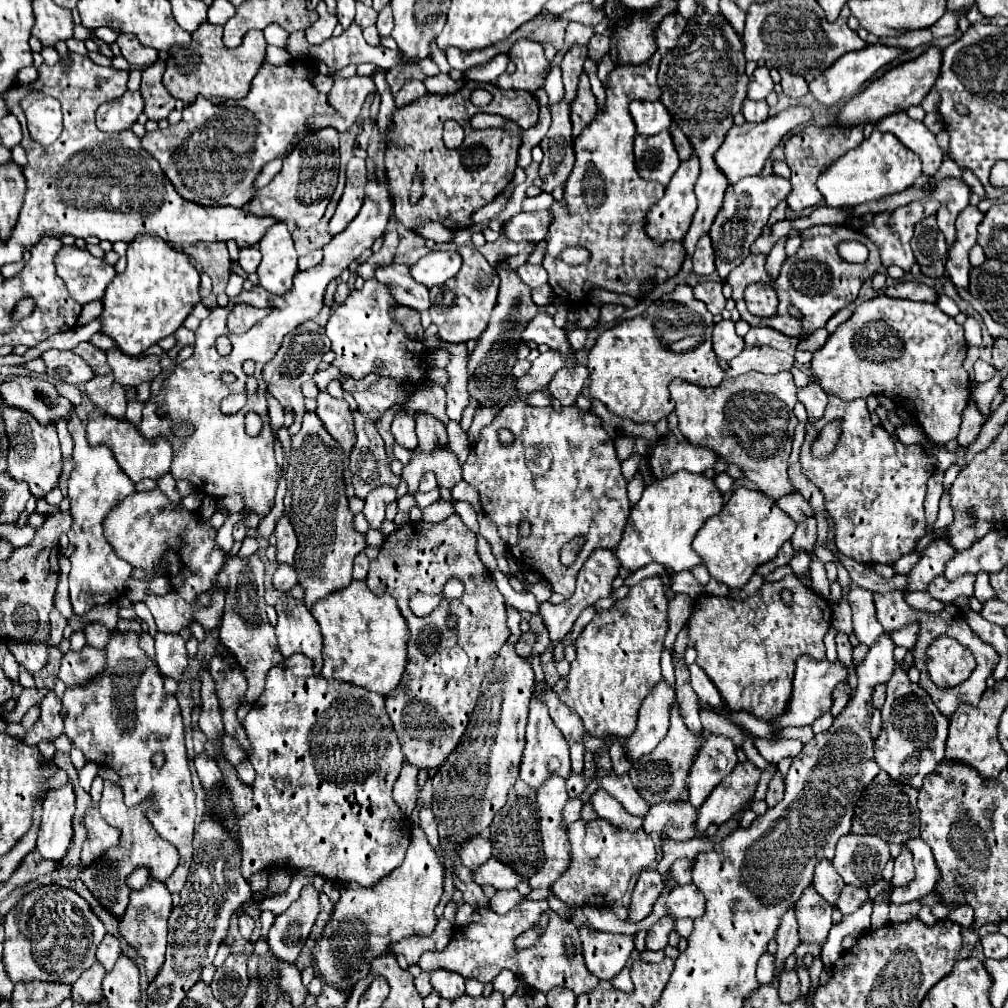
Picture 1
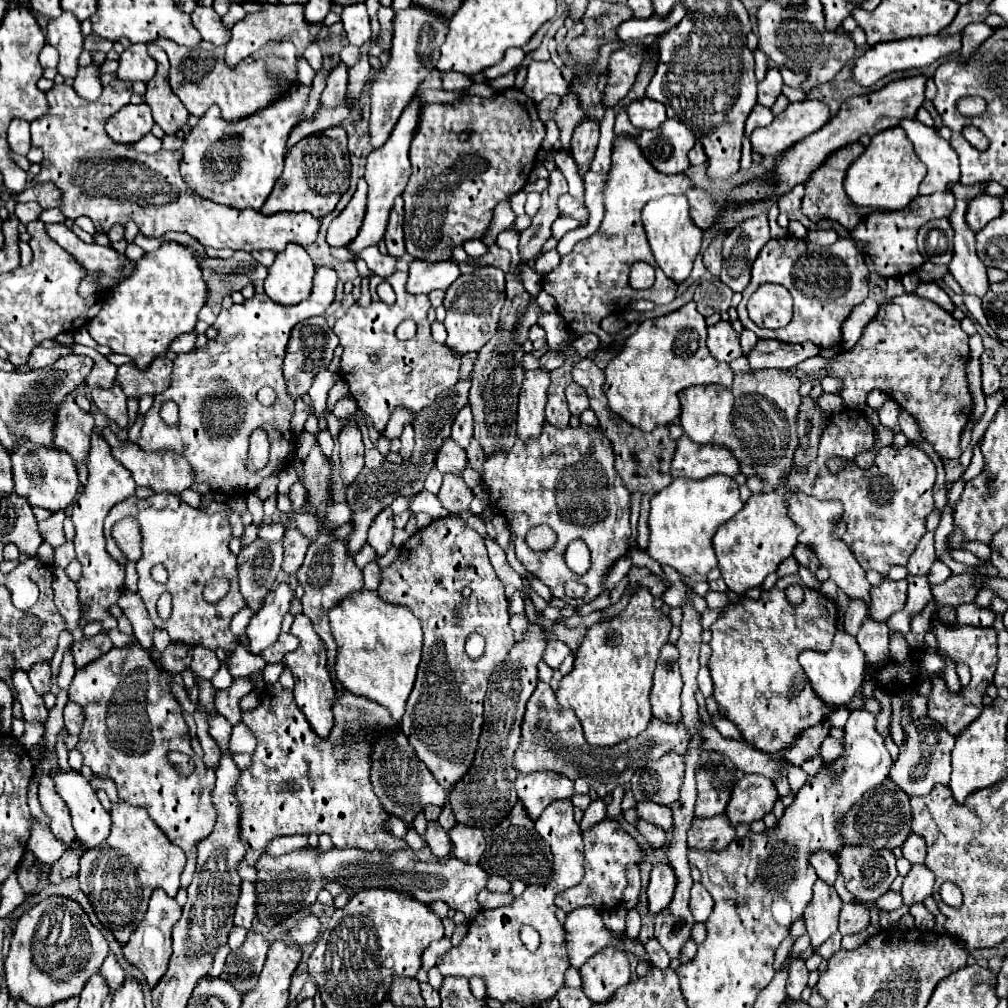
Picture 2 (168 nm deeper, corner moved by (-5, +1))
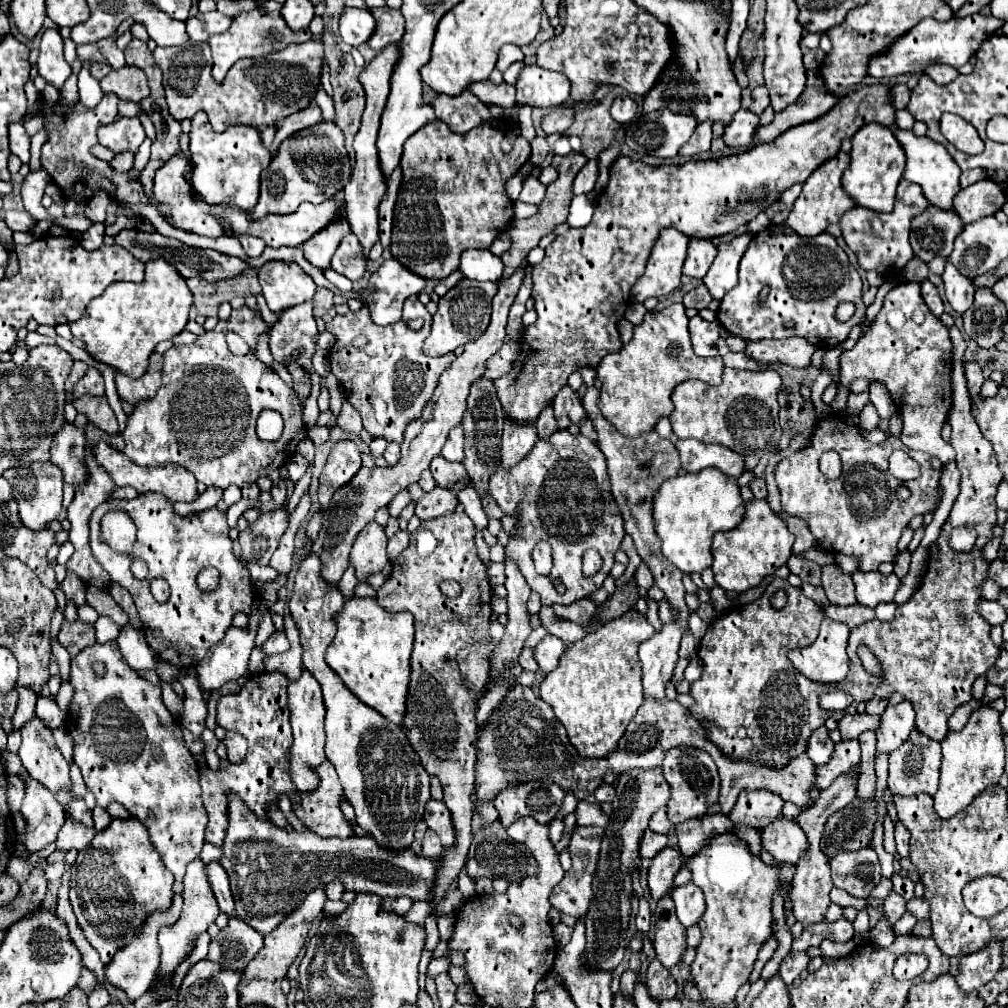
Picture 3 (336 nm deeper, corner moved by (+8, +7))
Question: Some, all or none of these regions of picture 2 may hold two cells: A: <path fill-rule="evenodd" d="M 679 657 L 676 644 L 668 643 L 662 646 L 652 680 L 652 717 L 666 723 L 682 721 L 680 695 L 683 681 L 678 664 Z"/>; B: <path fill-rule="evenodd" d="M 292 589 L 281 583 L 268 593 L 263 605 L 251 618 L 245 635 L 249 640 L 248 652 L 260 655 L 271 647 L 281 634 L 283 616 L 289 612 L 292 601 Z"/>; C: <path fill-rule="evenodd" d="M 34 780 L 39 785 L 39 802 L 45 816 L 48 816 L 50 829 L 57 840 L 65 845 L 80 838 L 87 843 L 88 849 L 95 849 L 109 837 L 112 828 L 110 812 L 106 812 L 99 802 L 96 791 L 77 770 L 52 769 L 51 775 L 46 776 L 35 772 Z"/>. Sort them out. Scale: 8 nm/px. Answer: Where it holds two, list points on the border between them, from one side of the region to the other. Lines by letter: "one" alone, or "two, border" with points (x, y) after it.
A: one
B: one
C: two, border (50, 776), (56, 792), (68, 807), (72, 828), (76, 837)

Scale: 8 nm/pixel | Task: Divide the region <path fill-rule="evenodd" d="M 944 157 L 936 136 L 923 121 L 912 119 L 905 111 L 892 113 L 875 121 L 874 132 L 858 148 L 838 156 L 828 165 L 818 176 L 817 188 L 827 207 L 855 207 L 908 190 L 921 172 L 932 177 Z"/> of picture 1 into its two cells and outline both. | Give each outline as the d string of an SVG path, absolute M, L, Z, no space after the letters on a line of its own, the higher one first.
M901 111L875 121L875 129L893 133L907 149L919 155L926 175L932 177L937 173L945 153L940 150L936 136L926 128L923 121L912 119L905 111Z
M874 129L858 148L837 157L817 179L818 191L827 207L855 207L911 188L923 172L919 155L907 149L893 133Z

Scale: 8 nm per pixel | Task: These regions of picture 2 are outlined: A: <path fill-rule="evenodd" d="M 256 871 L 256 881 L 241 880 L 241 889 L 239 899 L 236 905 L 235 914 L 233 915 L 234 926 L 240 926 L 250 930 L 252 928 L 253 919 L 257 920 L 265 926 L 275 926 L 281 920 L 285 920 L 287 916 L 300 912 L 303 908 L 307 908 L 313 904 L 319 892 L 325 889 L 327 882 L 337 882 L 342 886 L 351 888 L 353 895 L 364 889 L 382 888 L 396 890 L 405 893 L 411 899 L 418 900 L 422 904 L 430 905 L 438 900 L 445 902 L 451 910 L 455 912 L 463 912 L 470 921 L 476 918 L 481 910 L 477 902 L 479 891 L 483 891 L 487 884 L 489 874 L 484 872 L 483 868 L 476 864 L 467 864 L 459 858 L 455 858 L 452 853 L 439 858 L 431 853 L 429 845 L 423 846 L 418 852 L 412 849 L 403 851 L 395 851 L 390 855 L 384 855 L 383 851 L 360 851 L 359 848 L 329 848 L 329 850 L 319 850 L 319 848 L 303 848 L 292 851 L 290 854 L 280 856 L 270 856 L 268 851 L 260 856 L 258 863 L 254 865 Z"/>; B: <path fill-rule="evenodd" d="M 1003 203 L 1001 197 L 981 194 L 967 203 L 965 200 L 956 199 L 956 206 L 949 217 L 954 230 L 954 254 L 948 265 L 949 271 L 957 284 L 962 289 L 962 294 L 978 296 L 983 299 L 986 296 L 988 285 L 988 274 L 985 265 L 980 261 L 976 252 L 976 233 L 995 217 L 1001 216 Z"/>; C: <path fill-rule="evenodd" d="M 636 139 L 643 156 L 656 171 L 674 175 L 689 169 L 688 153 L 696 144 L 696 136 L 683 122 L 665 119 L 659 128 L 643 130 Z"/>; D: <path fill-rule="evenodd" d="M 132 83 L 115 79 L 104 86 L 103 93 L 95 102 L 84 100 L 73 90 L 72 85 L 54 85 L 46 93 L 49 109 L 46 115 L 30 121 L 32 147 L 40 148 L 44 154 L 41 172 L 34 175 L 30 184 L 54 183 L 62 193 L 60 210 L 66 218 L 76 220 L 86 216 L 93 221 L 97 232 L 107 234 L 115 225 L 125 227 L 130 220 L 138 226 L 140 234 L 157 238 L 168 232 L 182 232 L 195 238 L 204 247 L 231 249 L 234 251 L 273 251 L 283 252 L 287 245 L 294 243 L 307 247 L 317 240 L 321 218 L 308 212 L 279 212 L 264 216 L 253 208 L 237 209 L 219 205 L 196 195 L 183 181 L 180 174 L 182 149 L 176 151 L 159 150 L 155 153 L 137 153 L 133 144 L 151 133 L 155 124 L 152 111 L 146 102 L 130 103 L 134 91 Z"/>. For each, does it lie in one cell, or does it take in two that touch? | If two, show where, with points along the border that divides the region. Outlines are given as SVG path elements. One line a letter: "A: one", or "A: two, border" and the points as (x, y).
A: two, border (254, 882), (256, 894), (255, 916)
B: two, border (968, 203), (965, 210), (966, 224), (972, 231), (976, 232)
C: one
D: two, border (130, 103), (121, 107), (105, 123), (105, 130), (115, 141), (129, 143), (132, 146)

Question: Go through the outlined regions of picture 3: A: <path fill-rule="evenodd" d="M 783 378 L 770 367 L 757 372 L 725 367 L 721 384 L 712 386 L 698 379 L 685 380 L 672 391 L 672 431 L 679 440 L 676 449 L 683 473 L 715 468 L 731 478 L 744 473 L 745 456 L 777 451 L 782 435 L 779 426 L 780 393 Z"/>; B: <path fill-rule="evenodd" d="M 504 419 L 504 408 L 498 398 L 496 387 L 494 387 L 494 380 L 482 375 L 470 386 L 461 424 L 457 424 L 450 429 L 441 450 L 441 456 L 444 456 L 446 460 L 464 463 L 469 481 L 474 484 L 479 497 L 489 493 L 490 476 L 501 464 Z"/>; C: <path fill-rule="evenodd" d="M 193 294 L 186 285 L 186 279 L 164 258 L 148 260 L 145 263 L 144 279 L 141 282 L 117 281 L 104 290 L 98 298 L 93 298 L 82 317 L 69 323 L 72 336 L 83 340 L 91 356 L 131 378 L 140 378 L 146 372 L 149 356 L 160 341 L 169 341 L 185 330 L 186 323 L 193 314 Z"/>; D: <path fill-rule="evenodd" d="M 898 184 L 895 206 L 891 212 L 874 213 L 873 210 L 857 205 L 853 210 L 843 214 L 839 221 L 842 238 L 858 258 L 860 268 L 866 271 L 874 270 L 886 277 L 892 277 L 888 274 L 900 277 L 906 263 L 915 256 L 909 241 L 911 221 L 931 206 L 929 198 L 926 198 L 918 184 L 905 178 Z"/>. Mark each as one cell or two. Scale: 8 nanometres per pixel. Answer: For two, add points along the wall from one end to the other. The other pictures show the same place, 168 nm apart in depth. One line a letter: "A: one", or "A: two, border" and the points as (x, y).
A: two, border (679, 439), (693, 437), (708, 443), (720, 443), (743, 457)
B: two, border (461, 424), (464, 434), (462, 461)
C: one
D: one

